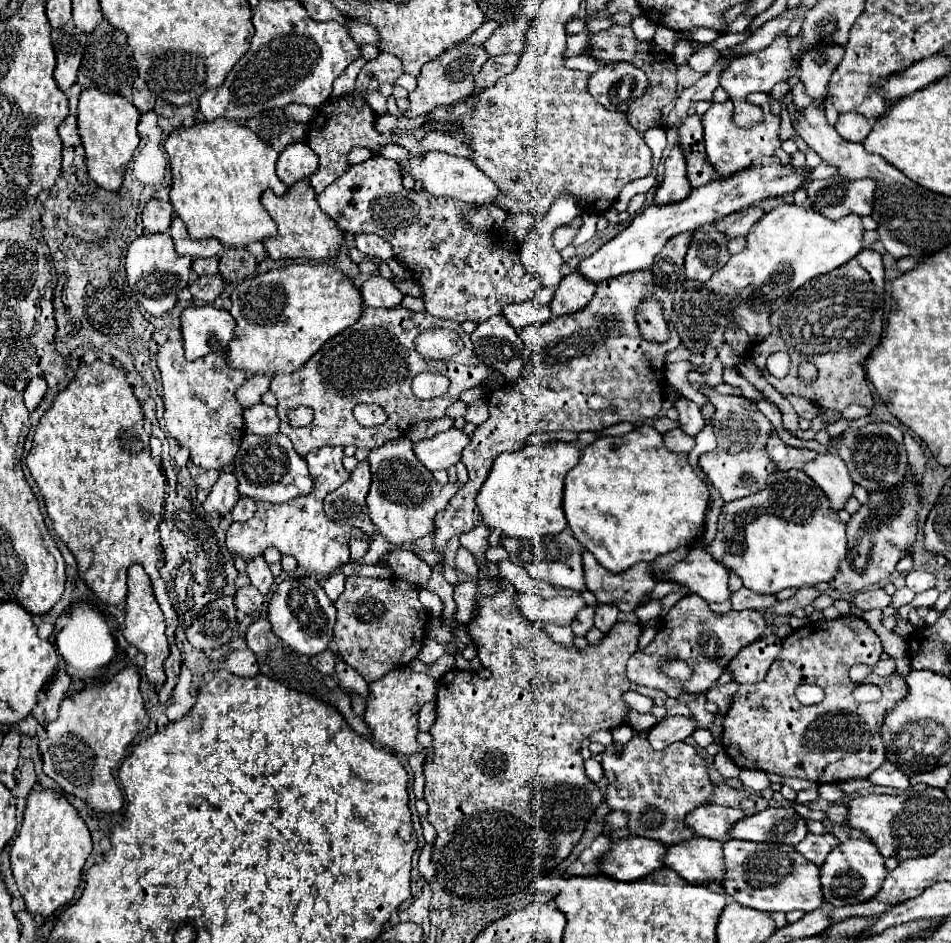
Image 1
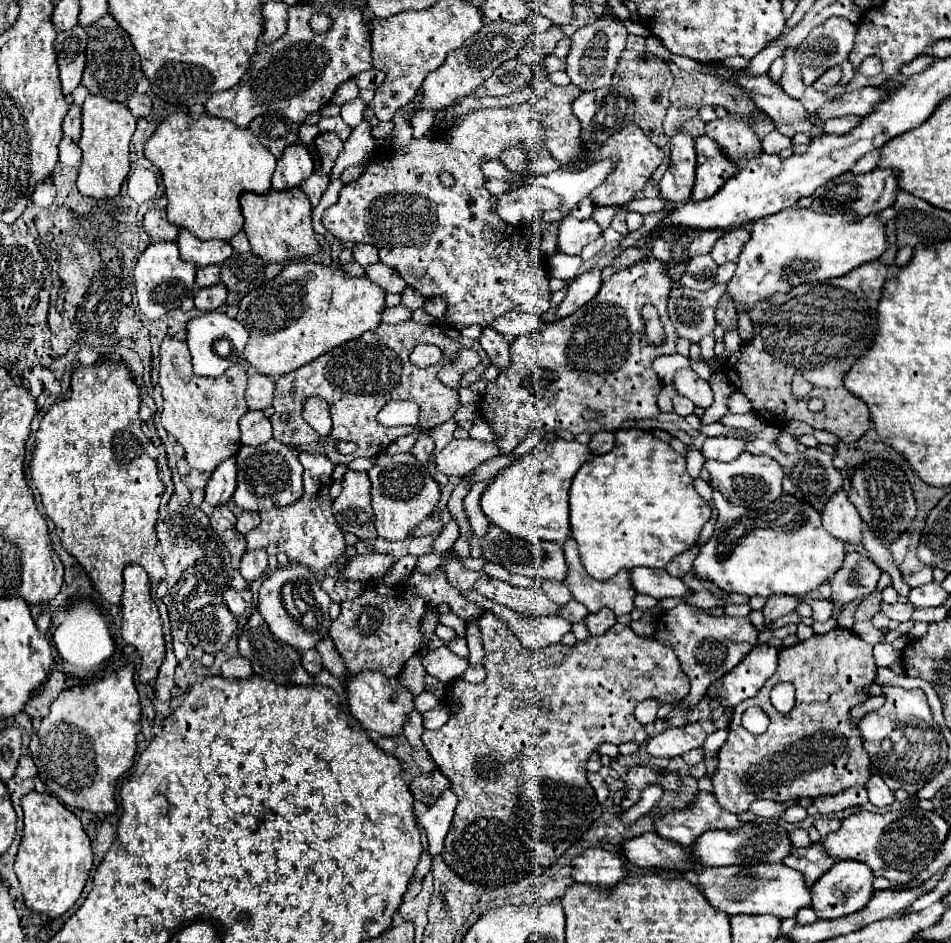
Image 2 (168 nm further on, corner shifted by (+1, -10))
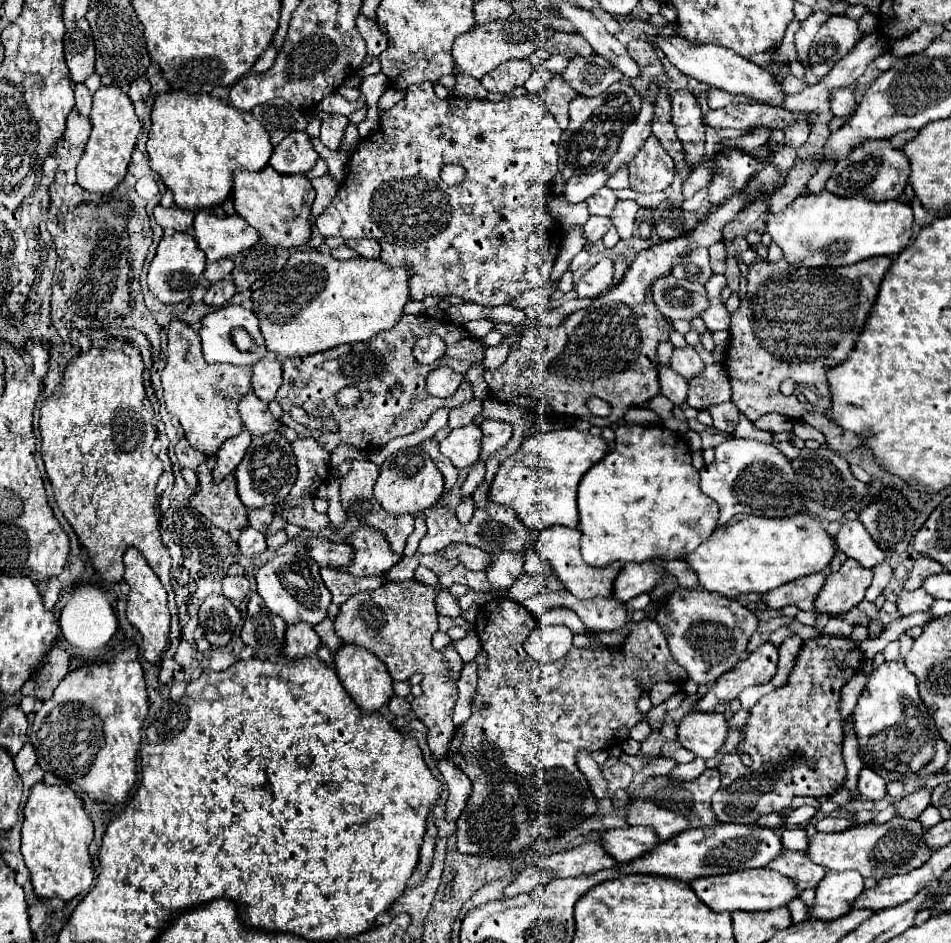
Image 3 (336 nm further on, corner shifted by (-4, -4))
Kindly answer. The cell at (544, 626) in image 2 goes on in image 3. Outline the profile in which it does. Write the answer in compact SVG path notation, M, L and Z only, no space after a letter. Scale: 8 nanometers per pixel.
M539 624L531 630L525 642L525 650L539 662L553 662L565 656L565 652L569 652L569 646L573 646L571 640L573 632L567 626Z

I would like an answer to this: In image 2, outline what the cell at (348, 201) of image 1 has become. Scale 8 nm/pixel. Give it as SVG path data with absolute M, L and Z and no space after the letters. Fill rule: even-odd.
M516 104L516 106L508 106L508 108L494 108L494 110L474 110L474 112L468 112L464 114L462 118L458 118L456 122L448 124L448 126L442 126L442 130L438 130L434 134L434 140L428 140L426 136L422 136L420 140L412 140L408 147L389 151L378 151L376 157L370 160L366 164L366 170L360 174L358 180L346 184L342 190L340 190L340 196L338 196L338 202L330 208L324 210L322 214L322 226L334 234L336 238L340 240L348 240L348 242L364 242L364 244L372 244L376 246L378 250L378 256L380 256L380 262L392 270L396 270L400 274L400 278L404 278L404 282L408 286L412 286L414 290L418 290L422 296L442 296L446 298L448 302L448 318L446 322L450 324L458 324L460 328L462 326L470 326L470 324L478 324L478 326L490 326L492 324L492 318L498 318L510 310L516 310L516 312L528 312L528 314L534 314L534 316L542 316L546 314L546 310L550 308L550 290L548 290L548 274L546 274L546 266L542 264L542 252L540 252L540 236L538 234L524 234L524 228L518 228L518 226L512 226L508 222L504 222L498 214L496 214L496 196L490 194L486 190L486 178L482 174L482 168L480 164L484 160L500 160L500 154L504 150L508 150L510 146L522 146L526 152L528 152L528 164L526 164L526 170L528 174L532 174L534 178L540 178L540 176L546 176L548 172L552 170L558 170L560 164L556 162L556 158L552 158L552 154L548 152L546 148L546 132L544 132L544 126L540 122L540 114L536 112L536 108L532 104ZM442 172L452 172L454 178L456 178L456 184L452 188L446 188L440 184L438 176Z

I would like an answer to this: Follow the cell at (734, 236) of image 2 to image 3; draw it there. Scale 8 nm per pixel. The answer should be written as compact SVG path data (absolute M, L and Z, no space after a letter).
M717 242L713 246L709 246L709 254L711 254L711 268L715 274L725 272L725 258L727 258L727 246L725 242Z

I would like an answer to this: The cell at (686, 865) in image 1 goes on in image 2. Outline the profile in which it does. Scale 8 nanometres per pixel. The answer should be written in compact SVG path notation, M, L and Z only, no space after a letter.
M654 832L640 834L636 838L624 840L622 850L630 864L640 868L646 866L662 866L662 868L680 868L688 870L694 864L690 862L690 852L680 848L680 844L660 838Z

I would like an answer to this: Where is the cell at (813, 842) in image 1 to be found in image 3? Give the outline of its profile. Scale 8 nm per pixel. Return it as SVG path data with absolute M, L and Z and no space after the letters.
M787 848L773 862L769 862L769 868L777 870L783 876L793 878L797 884L797 890L815 888L827 872L823 866L809 862L809 854L801 850L787 850Z

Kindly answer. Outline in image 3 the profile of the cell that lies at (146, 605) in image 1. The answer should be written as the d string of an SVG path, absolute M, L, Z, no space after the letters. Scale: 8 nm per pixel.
M135 548L125 552L125 582L131 586L127 594L127 620L141 632L145 644L145 660L151 664L161 664L163 652L169 646L169 610L167 610L167 592L161 586L157 574L147 564L143 554Z

